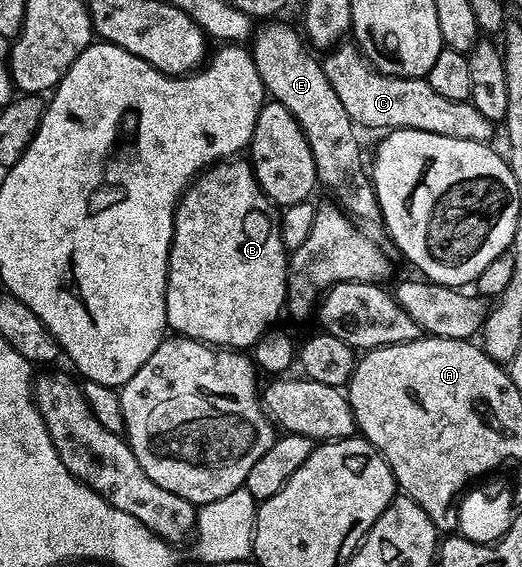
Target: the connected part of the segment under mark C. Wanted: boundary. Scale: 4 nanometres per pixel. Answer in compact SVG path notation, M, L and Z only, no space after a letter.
M343 41L335 45L322 62L326 78L333 86L333 91L337 92L338 99L344 104L345 111L348 112L352 122L360 128L383 129L416 129L417 131L429 131L433 135L449 135L453 139L469 139L470 141L490 142L494 135L496 126L477 107L473 107L470 101L454 101L445 99L429 87L429 83L421 77L390 77L384 73L379 73L368 63L367 58L360 52L358 46L351 41Z

